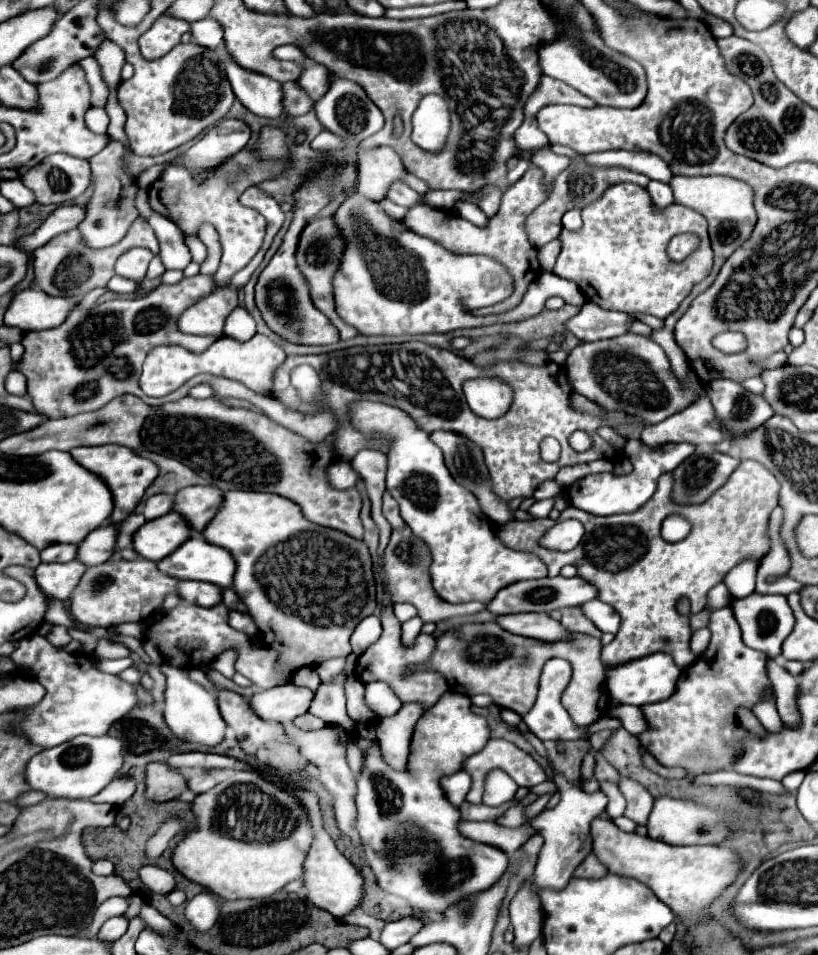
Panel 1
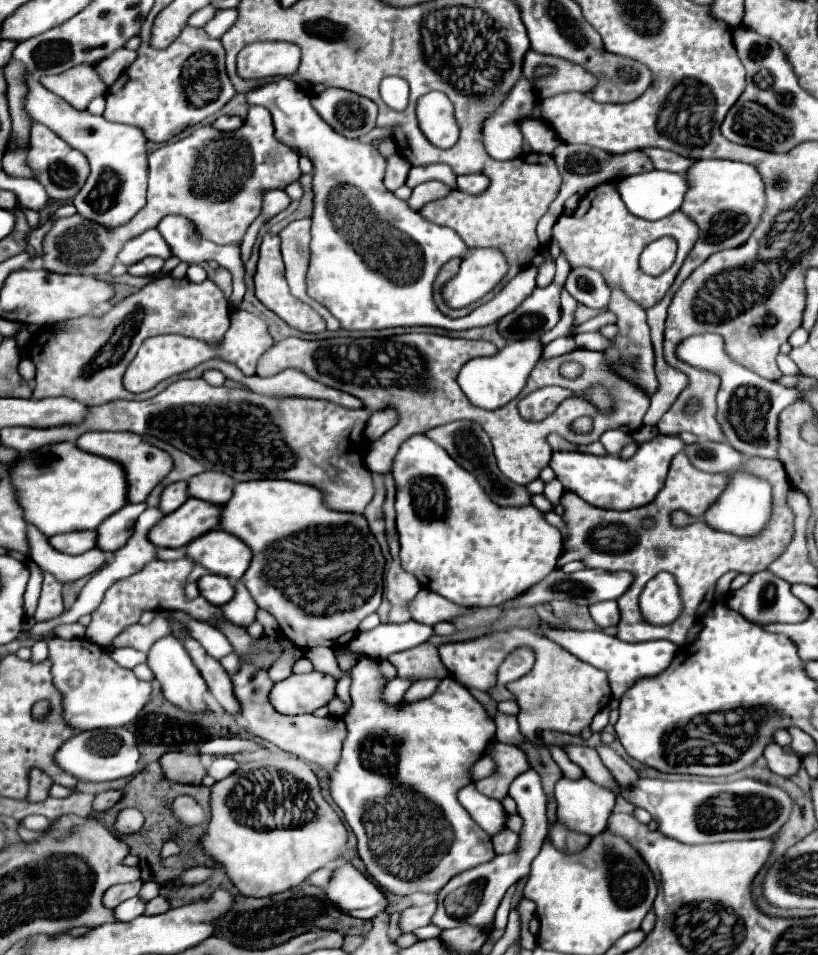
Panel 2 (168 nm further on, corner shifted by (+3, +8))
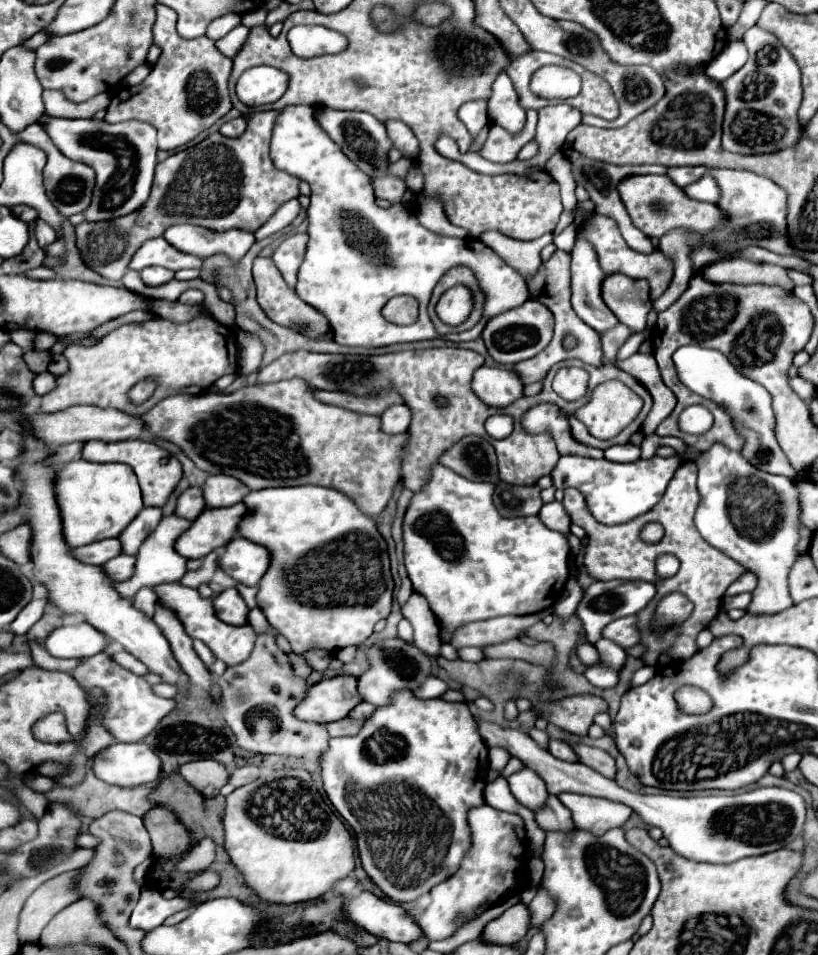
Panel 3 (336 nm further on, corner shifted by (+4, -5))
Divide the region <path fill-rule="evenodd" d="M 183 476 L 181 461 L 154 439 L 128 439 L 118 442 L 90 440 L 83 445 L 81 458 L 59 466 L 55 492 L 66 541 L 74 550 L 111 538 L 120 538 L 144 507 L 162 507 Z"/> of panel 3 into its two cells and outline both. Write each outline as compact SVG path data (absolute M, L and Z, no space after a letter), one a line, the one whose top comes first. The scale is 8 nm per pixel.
M128 439L118 442L90 440L83 445L81 458L93 463L125 463L137 473L145 507L162 507L183 476L181 461L154 439Z
M82 458L59 466L56 499L66 541L74 550L111 538L120 538L145 507L137 473L125 463L93 463Z

